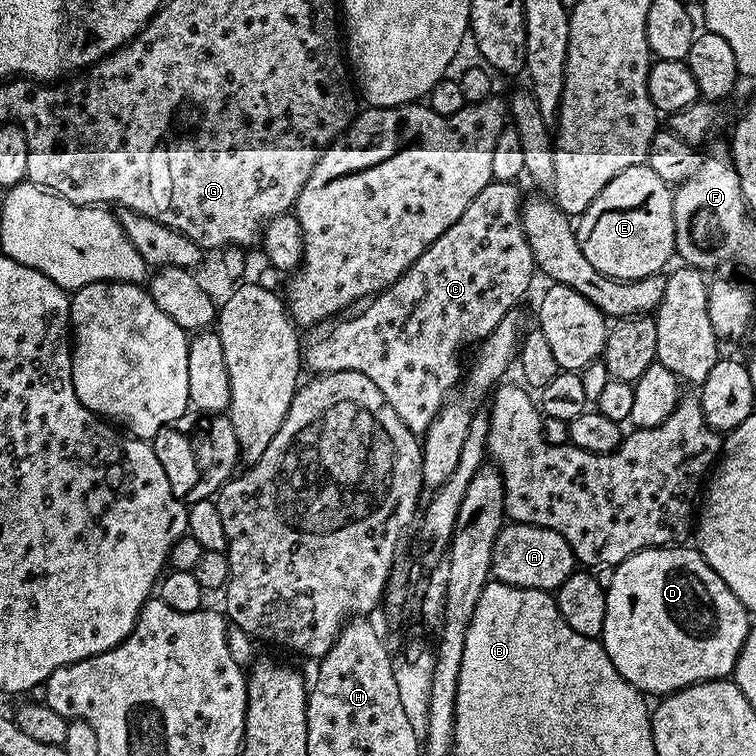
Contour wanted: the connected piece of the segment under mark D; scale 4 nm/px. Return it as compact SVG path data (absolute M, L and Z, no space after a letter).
M692 546L647 548L641 552L635 552L630 558L615 565L611 572L612 581L607 581L606 584L606 622L602 633L602 643L606 654L610 654L610 662L614 662L618 674L622 674L622 678L626 678L626 682L630 682L639 692L645 693L649 697L663 698L669 696L671 692L677 692L691 684L701 684L707 680L723 680L735 673L738 654L746 642L746 634L750 627L750 621L748 621L750 613L744 607L744 603L734 594L734 590L730 590L730 586L726 586L726 582L722 582L722 578L718 578L718 574L714 574L714 570L704 561L704 556L700 551Z

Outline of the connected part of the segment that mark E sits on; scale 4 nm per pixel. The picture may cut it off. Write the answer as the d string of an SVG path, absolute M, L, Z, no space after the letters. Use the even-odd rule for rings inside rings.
M647 162L610 178L602 194L586 206L574 224L586 262L611 280L641 280L663 273L676 251L672 194L670 185L654 174Z

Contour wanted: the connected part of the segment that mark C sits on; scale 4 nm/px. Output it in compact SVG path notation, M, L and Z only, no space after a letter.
M512 182L488 184L478 198L466 206L462 218L458 218L458 222L454 222L446 234L439 236L393 284L356 310L361 312L353 311L337 319L331 325L332 332L324 332L319 336L316 333L319 331L309 331L312 333L306 336L302 344L303 367L307 371L309 368L312 374L366 374L366 378L370 378L370 382L382 390L386 402L394 406L394 414L402 418L410 431L417 434L427 432L432 419L446 403L444 395L456 384L456 332L492 332L502 317L521 303L519 300L527 294L532 284L532 272L537 271L530 242L526 242L520 221L522 195L516 187Z

